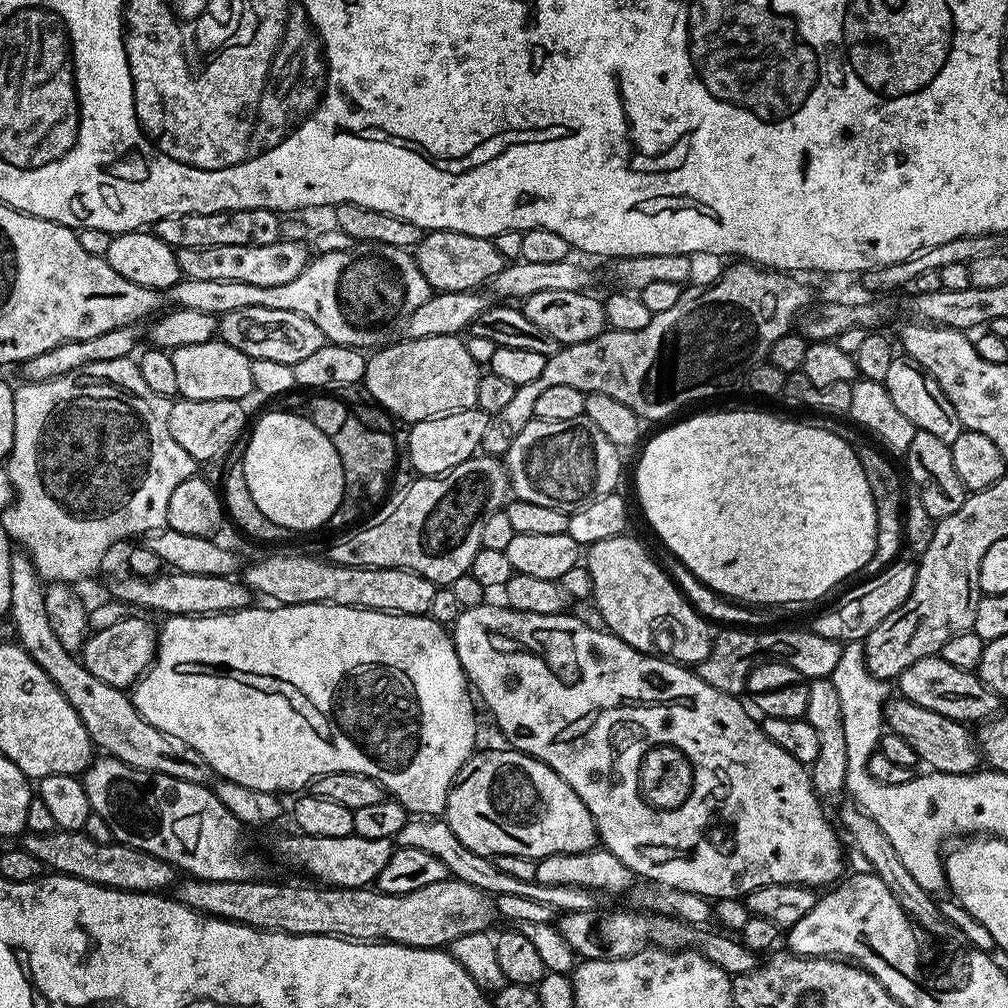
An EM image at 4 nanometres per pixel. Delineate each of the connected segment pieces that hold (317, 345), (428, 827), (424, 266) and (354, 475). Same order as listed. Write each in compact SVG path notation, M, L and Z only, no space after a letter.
M250 306L224 313L218 320L218 336L225 344L234 346L234 350L242 350L242 354L252 360L270 358L270 362L290 365L302 362L302 358L310 358L310 354L322 350L326 343L322 330L318 330L310 318L290 310L270 310L266 306Z
M410 818L402 830L398 830L394 841L396 848L409 848L410 850L426 850L426 854L434 854L442 866L446 866L449 877L461 880L478 890L488 893L495 898L502 894L514 894L517 898L530 898L542 906L550 906L553 913L577 912L578 910L590 910L597 907L598 896L590 888L579 888L569 884L543 884L536 879L530 882L522 882L522 878L513 878L498 870L495 859L478 854L470 850L470 846L463 844L458 839L458 834L450 830L447 819L444 818Z
M450 230L425 231L416 244L414 255L418 270L422 270L422 278L426 278L429 289L436 292L470 292L481 289L506 263L504 256L498 254L495 239Z
M349 418L334 429L331 437L338 450L338 458L342 458L344 471L344 497L340 504L355 502L366 505L368 509L376 506L388 488L388 475L396 464L396 444L391 434L380 428L371 428L356 418Z

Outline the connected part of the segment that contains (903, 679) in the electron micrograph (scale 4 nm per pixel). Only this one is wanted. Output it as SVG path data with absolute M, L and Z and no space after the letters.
M939 654L918 658L914 666L906 666L898 677L899 695L903 699L914 702L918 706L926 706L926 710L934 710L934 714L942 714L951 720L961 722L983 722L999 713L1002 701L996 693L991 692L976 672L958 670L958 666L950 666Z

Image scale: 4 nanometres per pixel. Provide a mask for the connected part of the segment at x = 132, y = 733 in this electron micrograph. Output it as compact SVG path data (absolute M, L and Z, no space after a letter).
M12 552L10 562L10 606L8 616L16 627L15 639L21 648L30 654L54 682L60 693L68 699L70 706L86 726L86 734L90 734L93 745L103 755L112 756L116 760L126 762L138 770L146 770L154 774L166 774L170 778L182 778L186 782L207 785L213 779L211 766L194 750L194 746L186 746L182 738L167 736L162 730L150 726L142 714L132 705L132 697L123 688L106 686L99 678L94 678L90 670L73 653L70 653L58 642L54 630L50 630L50 622L46 619L46 602L44 601L45 585L27 552Z

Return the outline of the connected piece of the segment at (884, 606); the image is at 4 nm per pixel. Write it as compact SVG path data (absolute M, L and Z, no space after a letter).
M897 558L878 573L877 576L865 579L864 585L860 588L860 596L852 592L841 600L836 600L825 612L820 612L813 618L810 630L814 634L822 634L822 638L830 638L842 646L855 644L867 640L870 630L878 626L890 614L898 610L910 598L910 590L914 590L914 578L916 577L916 564L913 561Z

